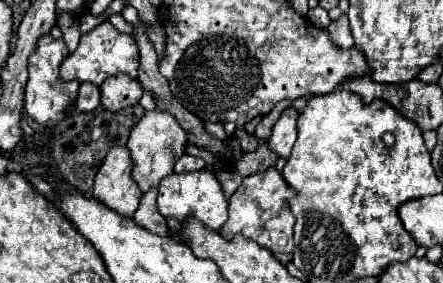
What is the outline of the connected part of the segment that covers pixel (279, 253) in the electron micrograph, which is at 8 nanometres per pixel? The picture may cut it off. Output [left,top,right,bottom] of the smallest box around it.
[219,166,297,266]

